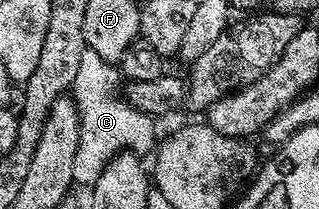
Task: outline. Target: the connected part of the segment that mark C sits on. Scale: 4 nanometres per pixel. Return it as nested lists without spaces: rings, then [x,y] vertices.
[[[87,47],[84,49],[81,65],[70,90],[79,111],[79,139],[72,176],[77,186],[95,185],[98,176],[120,152],[128,150],[137,155],[145,155],[144,153],[150,153],[155,148],[158,139],[155,118],[138,111],[125,98],[119,96],[117,91],[121,83],[122,75],[113,62],[103,59],[98,51]]]

